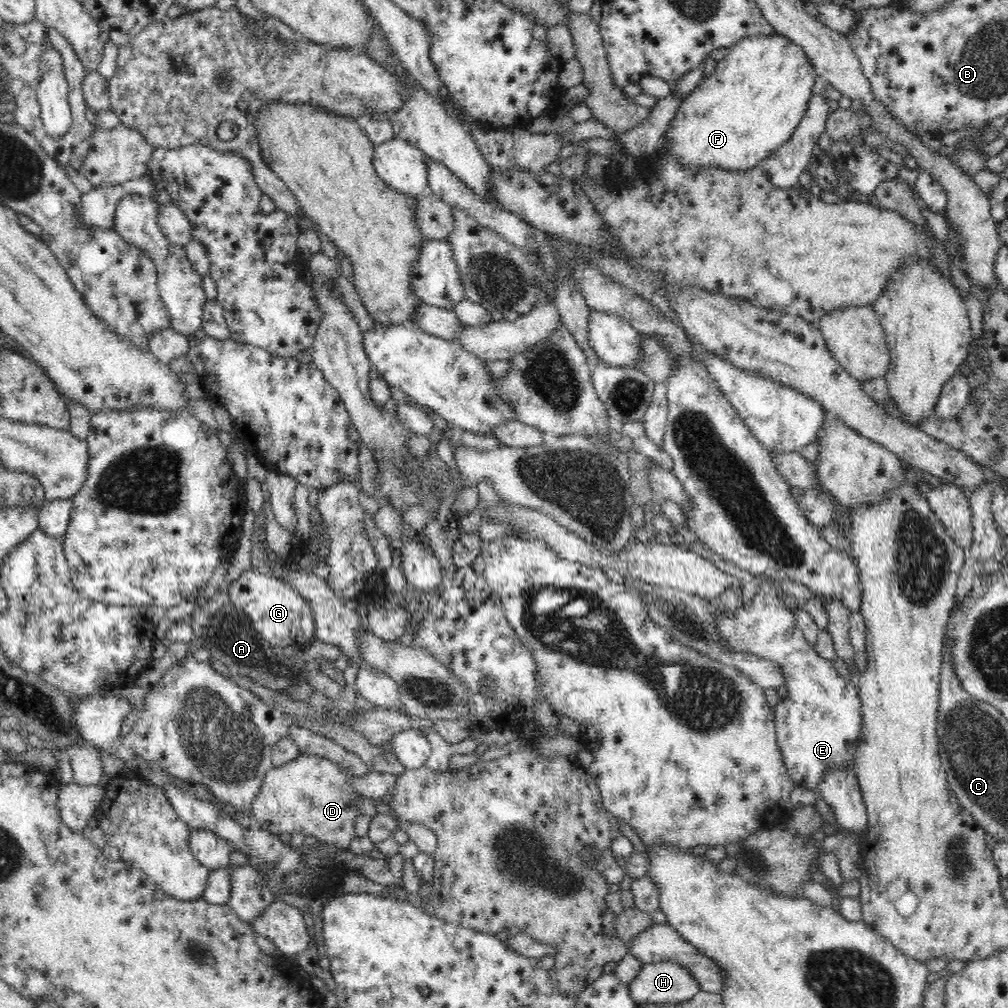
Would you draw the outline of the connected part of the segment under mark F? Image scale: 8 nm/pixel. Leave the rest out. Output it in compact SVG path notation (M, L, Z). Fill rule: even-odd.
M780 34L739 40L729 48L716 68L688 94L671 120L665 138L672 156L686 168L720 168L744 171L759 166L764 158L790 140L806 112L815 83L814 69L801 46Z

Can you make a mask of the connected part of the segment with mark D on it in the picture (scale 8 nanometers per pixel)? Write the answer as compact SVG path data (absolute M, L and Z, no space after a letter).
M301 754L292 762L287 762L278 768L273 767L266 774L264 784L251 804L251 814L262 829L271 833L280 835L284 832L296 832L304 836L315 836L320 843L334 845L338 849L349 849L355 837L354 821L359 815L355 807L355 798L360 795L350 785L350 778L354 778L354 772L341 768L326 757Z

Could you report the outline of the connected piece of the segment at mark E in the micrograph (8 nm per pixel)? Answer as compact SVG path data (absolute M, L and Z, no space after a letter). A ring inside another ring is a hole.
M762 582L758 585L756 594L752 598L752 601L749 605L743 605L742 599L740 599L739 608L734 613L721 613L716 608L716 633L718 633L718 639L720 643L726 643L730 649L738 651L748 651L752 654L756 654L762 658L767 658L772 662L777 662L782 669L782 672L785 676L785 686L787 687L787 694L785 700L781 699L776 706L773 714L775 715L775 724L776 724L776 737L778 737L778 747L780 748L780 753L782 753L784 764L786 769L788 769L788 775L790 779L793 780L796 786L805 787L809 790L815 791L819 786L819 783L822 781L825 773L829 771L836 771L839 769L852 769L854 770L854 756L856 755L856 750L858 749L858 742L860 739L860 734L863 734L863 709L862 709L862 699L860 699L860 689L858 689L858 684L852 684L848 679L840 676L840 674L834 669L831 661L822 658L818 653L815 647L812 647L808 643L808 639L804 637L804 633L800 630L800 627L797 625L795 619L795 613L790 611L790 608L785 604L783 590L779 586L774 586L770 582Z

